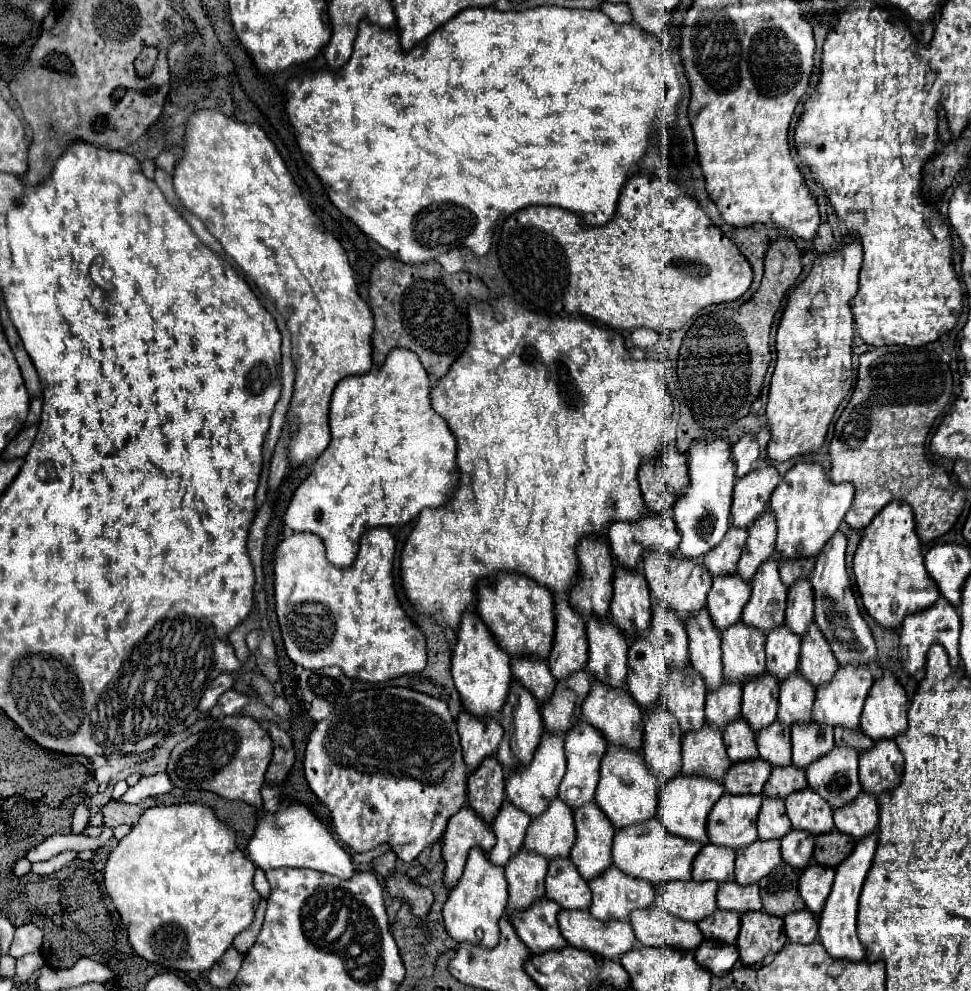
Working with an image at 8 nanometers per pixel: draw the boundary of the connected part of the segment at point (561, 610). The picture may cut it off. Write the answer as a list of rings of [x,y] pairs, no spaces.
[[[555,596],[555,616],[555,644],[547,662],[555,680],[565,680],[587,666],[585,620],[579,612],[571,612],[567,596]]]

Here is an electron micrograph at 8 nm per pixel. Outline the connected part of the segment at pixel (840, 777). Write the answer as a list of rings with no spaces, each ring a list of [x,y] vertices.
[[[833,746],[827,756],[821,756],[807,768],[809,788],[819,792],[833,810],[849,804],[861,792],[857,760],[859,752],[855,748]]]

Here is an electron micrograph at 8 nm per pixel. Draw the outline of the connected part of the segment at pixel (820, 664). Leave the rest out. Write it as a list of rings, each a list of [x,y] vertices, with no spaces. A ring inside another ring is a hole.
[[[813,622],[811,628],[807,630],[807,636],[801,638],[799,670],[813,686],[819,686],[833,678],[835,668],[837,668],[837,660],[825,636],[819,632],[819,626]]]

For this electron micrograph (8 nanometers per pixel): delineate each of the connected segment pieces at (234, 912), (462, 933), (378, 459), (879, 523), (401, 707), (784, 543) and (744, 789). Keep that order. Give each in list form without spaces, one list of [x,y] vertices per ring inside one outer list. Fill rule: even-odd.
[[[185,802],[185,804],[171,804],[171,806],[153,806],[147,808],[143,812],[143,816],[139,818],[139,822],[131,828],[131,832],[117,844],[117,848],[109,854],[109,860],[105,864],[105,888],[117,908],[117,912],[121,914],[121,920],[125,924],[125,928],[129,930],[129,942],[135,948],[135,952],[139,956],[143,956],[149,962],[167,966],[167,968],[175,968],[175,970],[185,970],[185,972],[203,972],[203,970],[211,970],[211,966],[225,954],[225,950],[233,944],[235,936],[239,932],[243,932],[255,916],[257,904],[261,900],[261,896],[255,892],[253,888],[253,874],[255,874],[255,864],[251,864],[251,860],[245,858],[245,854],[239,850],[237,846],[237,832],[235,828],[227,826],[225,822],[221,822],[217,818],[217,814],[213,812],[211,806],[205,804],[193,804],[193,802]]]
[[[471,848],[465,872],[459,878],[459,882],[449,890],[447,902],[443,906],[443,920],[447,926],[447,932],[457,940],[457,942],[473,942],[479,946],[493,948],[499,940],[499,918],[505,912],[507,906],[507,880],[503,876],[505,868],[495,868],[491,864],[489,856],[479,848]]]
[[[395,348],[387,354],[387,360],[381,368],[375,368],[367,374],[359,374],[359,376],[347,376],[343,378],[337,386],[335,386],[335,392],[333,392],[333,398],[331,398],[331,414],[329,414],[329,420],[331,420],[331,444],[327,446],[327,450],[315,460],[313,464],[313,470],[311,474],[297,486],[297,490],[293,492],[293,498],[289,502],[289,508],[285,512],[285,526],[291,528],[293,532],[311,532],[311,534],[317,534],[323,538],[325,546],[327,546],[327,552],[329,552],[329,558],[331,558],[331,564],[343,568],[343,566],[351,566],[357,552],[359,552],[359,538],[365,530],[369,528],[377,528],[377,526],[401,526],[401,524],[407,524],[411,522],[413,518],[419,516],[419,512],[423,508],[437,508],[437,506],[443,506],[447,502],[447,498],[453,494],[451,490],[455,488],[459,476],[455,476],[455,468],[457,468],[457,462],[455,462],[455,436],[451,434],[447,422],[431,408],[431,402],[429,402],[429,376],[427,372],[421,368],[421,362],[419,358],[415,356],[415,352],[411,350],[405,350],[405,348]]]
[[[889,502],[863,530],[853,558],[853,572],[869,616],[887,628],[897,628],[907,614],[921,612],[939,598],[935,580],[927,576],[921,542],[915,532],[915,516],[907,502]]]
[[[389,686],[389,688],[371,688],[371,690],[353,692],[345,702],[337,704],[325,720],[315,724],[315,728],[309,736],[309,742],[307,742],[303,764],[305,764],[305,778],[309,782],[309,788],[329,808],[329,812],[333,816],[333,828],[335,828],[337,838],[347,848],[351,848],[355,852],[369,852],[381,844],[387,844],[397,854],[397,858],[401,858],[403,862],[413,862],[421,854],[421,850],[431,848],[435,842],[439,842],[443,838],[447,820],[451,818],[453,812],[457,812],[467,802],[467,764],[465,764],[463,754],[461,754],[461,744],[459,744],[455,720],[449,714],[447,704],[443,700],[433,698],[429,694],[423,694],[423,692],[417,692],[417,690],[411,690],[411,688]]]
[[[797,462],[783,476],[779,486],[771,496],[769,508],[777,516],[777,552],[781,558],[809,558],[817,556],[825,542],[835,534],[841,520],[853,502],[853,484],[841,482],[835,484],[829,480],[825,468],[817,462]]]
[[[763,758],[743,760],[743,764],[731,764],[727,776],[723,776],[723,786],[729,794],[761,794],[771,770],[771,764]]]

